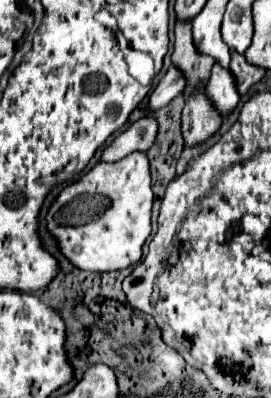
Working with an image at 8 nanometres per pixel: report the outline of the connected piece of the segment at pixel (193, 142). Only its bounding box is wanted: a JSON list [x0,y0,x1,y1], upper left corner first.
[182,94,222,148]

